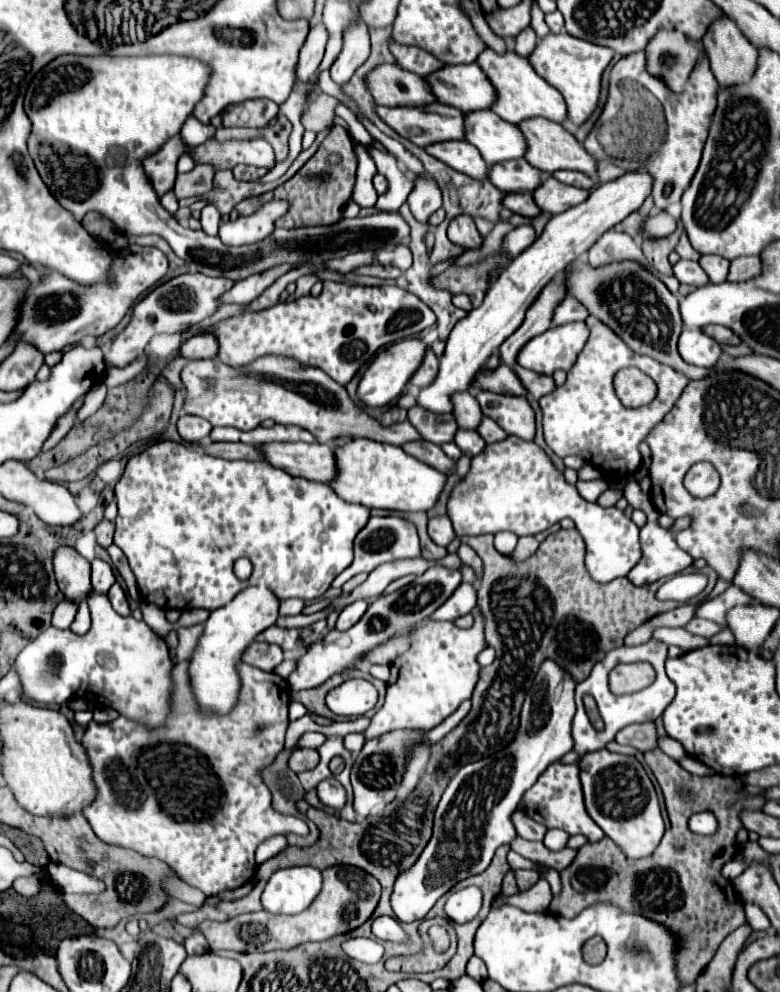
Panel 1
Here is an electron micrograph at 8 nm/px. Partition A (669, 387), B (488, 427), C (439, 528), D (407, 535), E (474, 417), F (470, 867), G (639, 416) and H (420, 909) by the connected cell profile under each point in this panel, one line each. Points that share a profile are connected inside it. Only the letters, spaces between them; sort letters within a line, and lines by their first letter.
A G
B
C
D
E
F H

